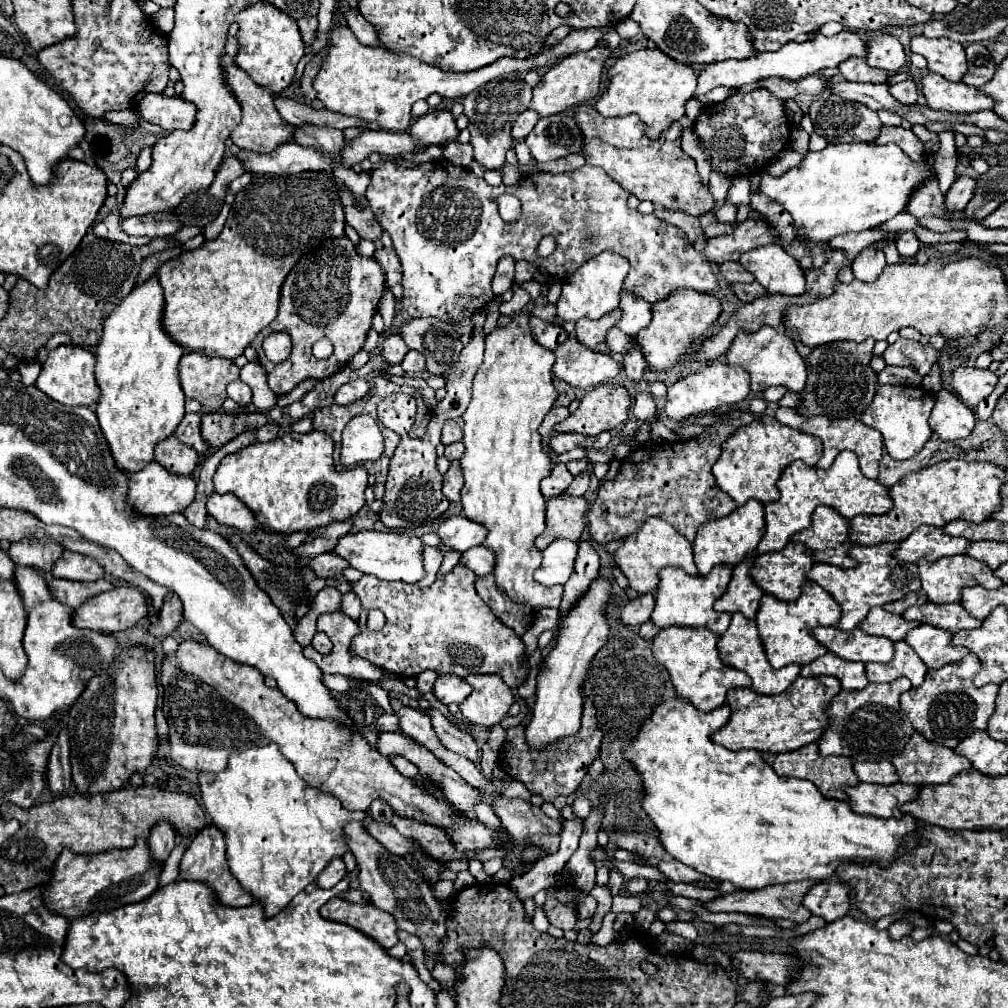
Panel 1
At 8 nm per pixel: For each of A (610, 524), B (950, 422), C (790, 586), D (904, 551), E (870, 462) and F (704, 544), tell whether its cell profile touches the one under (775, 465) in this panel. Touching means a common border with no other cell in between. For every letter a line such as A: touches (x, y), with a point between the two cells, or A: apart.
A: touches (718, 458)
B: apart
C: apart
D: apart
E: touches (805, 432)
F: touches (754, 499)

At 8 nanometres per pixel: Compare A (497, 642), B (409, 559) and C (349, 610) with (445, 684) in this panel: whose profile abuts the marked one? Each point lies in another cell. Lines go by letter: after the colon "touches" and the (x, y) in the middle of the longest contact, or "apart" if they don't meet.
A: touches (453, 674)
B: apart
C: apart

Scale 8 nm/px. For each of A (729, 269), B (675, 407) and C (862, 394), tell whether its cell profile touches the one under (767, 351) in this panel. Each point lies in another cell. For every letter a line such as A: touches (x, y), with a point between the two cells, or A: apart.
A: apart
B: touches (744, 369)
C: touches (807, 375)

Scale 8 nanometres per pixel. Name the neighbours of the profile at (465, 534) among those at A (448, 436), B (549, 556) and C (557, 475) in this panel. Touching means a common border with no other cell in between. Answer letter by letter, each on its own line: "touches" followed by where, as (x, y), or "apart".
A: apart
B: apart
C: apart

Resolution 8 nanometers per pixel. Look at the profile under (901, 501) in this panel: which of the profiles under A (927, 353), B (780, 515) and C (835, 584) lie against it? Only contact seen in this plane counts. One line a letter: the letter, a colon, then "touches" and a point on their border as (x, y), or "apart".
A: apart
B: touches (878, 514)
C: touches (876, 544)

